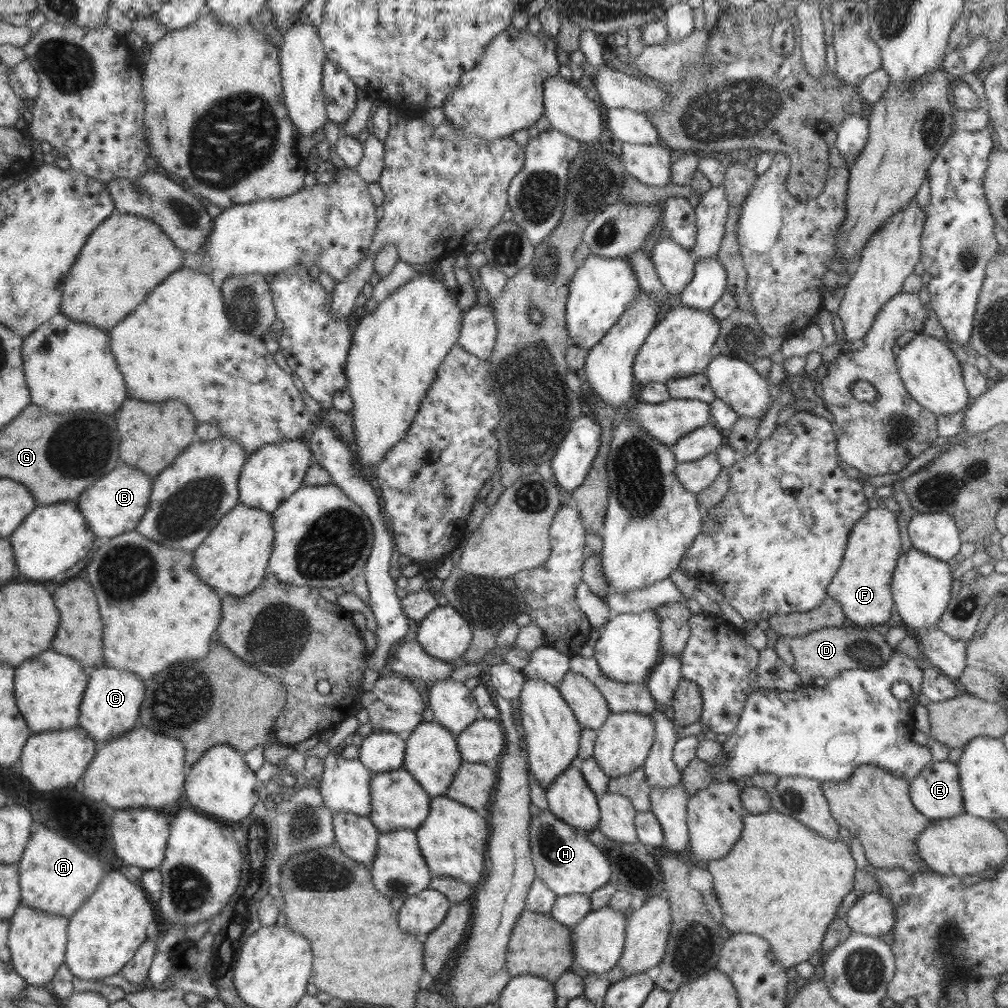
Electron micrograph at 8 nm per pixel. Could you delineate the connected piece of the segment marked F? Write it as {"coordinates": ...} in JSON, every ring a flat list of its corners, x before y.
{"coordinates":[[883,506,870,509,854,524,848,535,841,565,826,591,832,599,841,604,847,620,854,622,857,627,874,628,890,620,894,608,892,575,901,550,897,514,894,512]]}

